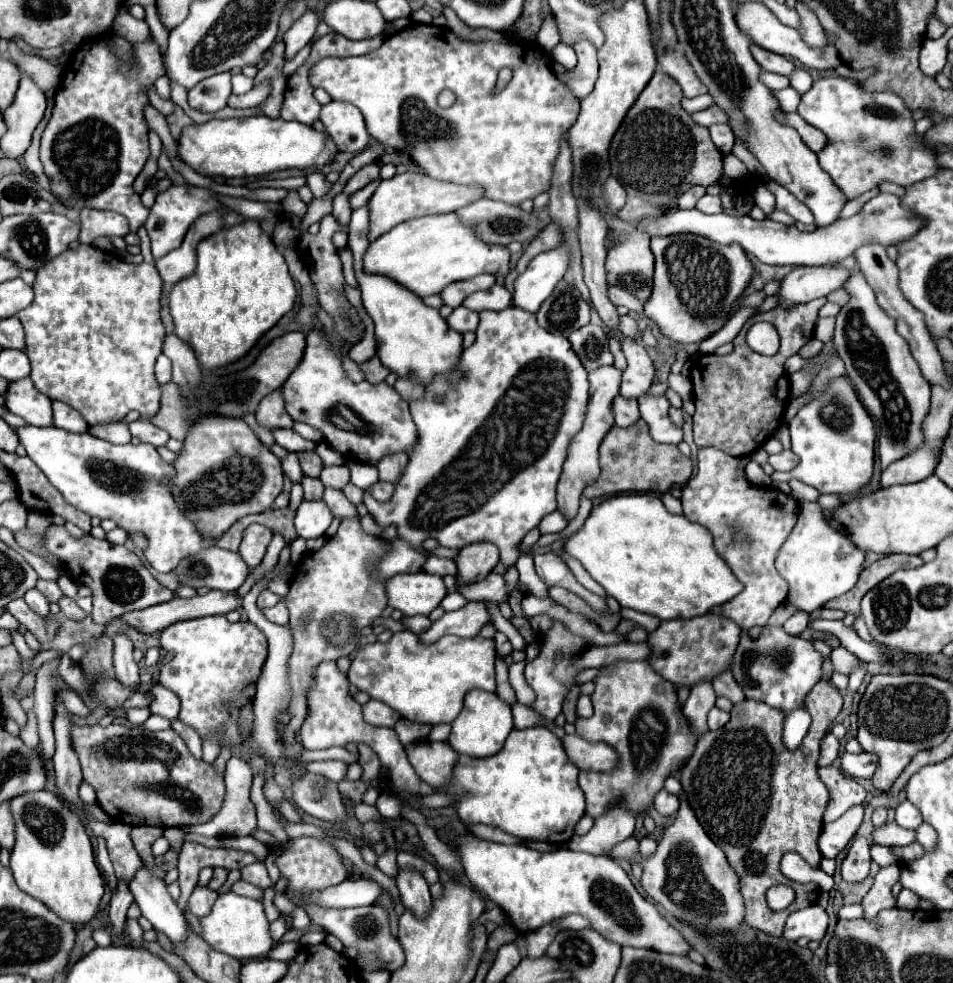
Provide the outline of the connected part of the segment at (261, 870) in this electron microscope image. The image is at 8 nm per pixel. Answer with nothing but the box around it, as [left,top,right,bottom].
[242,863,274,887]

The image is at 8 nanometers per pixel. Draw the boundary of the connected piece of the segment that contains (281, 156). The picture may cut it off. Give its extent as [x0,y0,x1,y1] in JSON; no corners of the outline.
[178,115,338,177]

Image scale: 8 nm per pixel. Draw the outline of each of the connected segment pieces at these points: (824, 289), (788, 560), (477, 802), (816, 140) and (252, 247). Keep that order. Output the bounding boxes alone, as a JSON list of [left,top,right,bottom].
[[778,265,852,305],[776,501,866,611],[444,727,584,845],[782,113,826,153],[170,219,296,369]]

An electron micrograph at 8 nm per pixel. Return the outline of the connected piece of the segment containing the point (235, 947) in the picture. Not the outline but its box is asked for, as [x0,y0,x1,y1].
[200,891,272,961]

